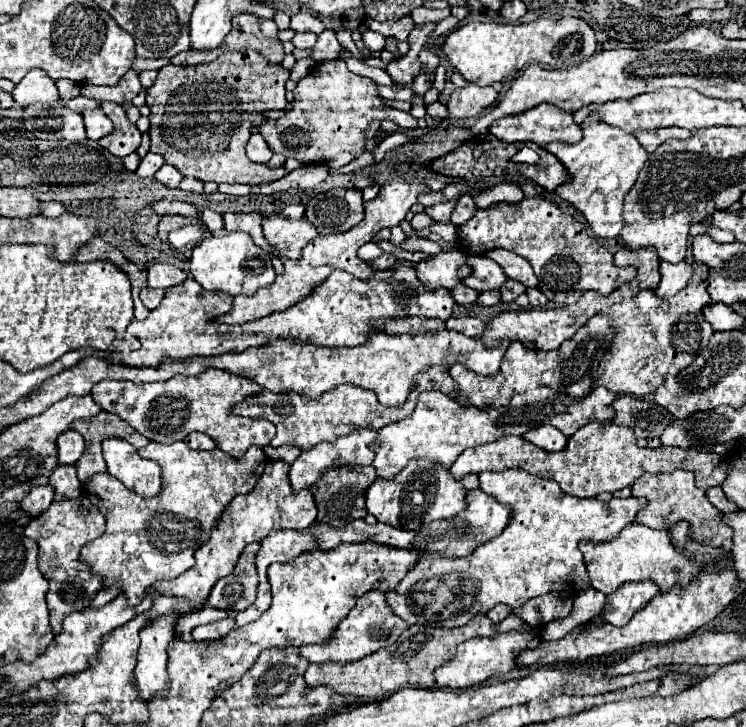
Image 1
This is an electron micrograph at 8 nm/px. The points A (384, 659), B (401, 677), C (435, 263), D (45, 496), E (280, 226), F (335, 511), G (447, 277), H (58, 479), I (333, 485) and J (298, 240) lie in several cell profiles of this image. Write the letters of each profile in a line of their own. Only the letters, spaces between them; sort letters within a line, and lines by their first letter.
A B
C G
D
E J
F I
H

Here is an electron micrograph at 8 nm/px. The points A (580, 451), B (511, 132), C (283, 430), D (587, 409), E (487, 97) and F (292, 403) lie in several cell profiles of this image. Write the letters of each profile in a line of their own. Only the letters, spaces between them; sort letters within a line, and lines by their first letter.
A
B
C F
D
E

